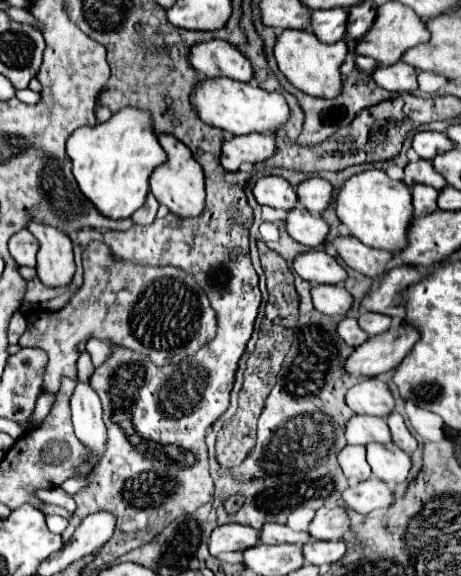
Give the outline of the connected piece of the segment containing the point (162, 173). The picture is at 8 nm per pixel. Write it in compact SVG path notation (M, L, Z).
M159 135L161 147L167 153L167 163L157 167L151 175L151 193L159 201L159 205L165 205L173 215L177 217L199 217L205 209L205 183L203 183L203 169L193 159L193 153L189 147L185 147L181 141L177 141L173 135Z

